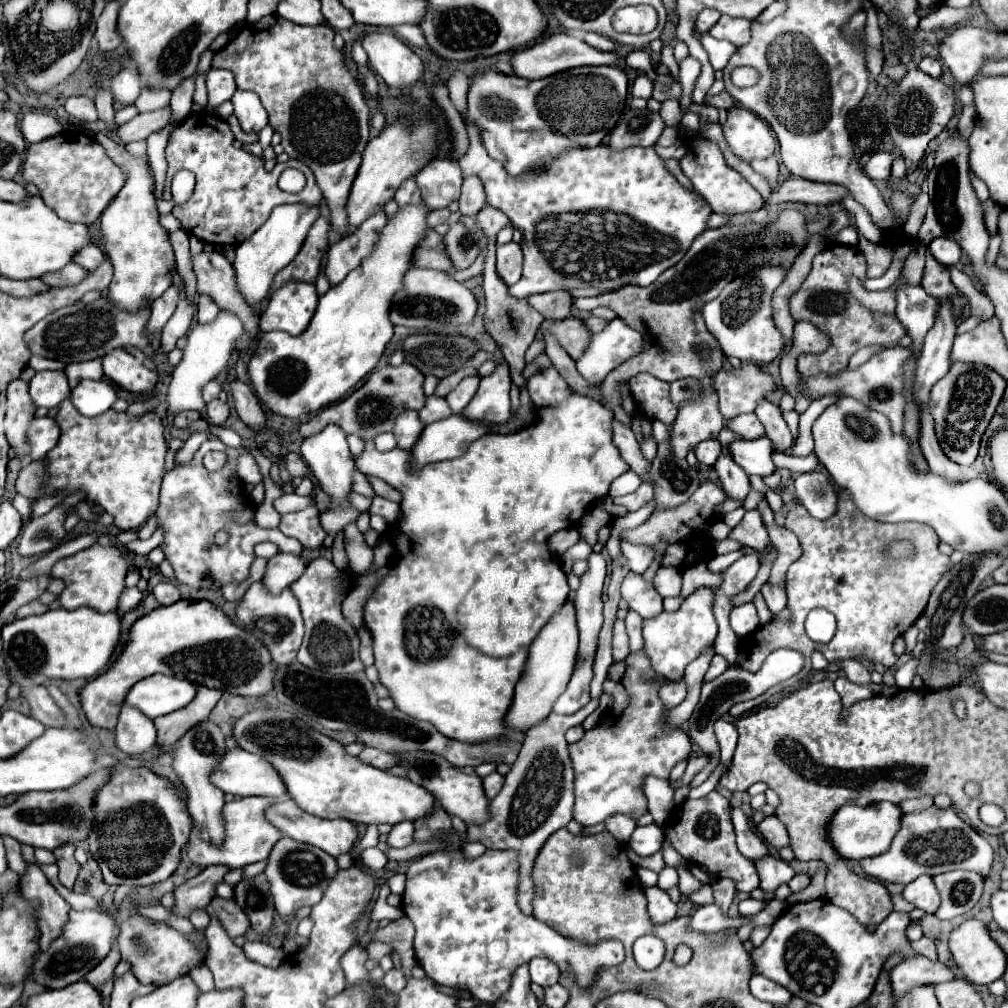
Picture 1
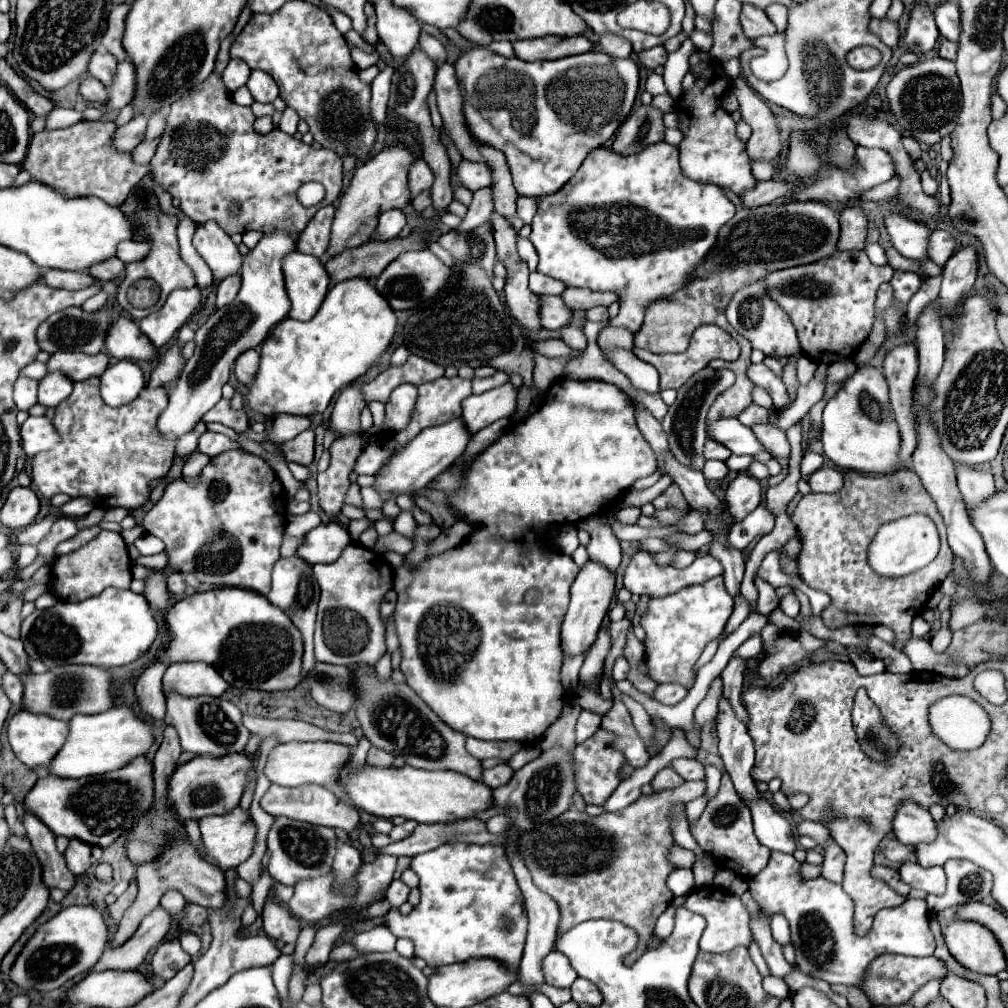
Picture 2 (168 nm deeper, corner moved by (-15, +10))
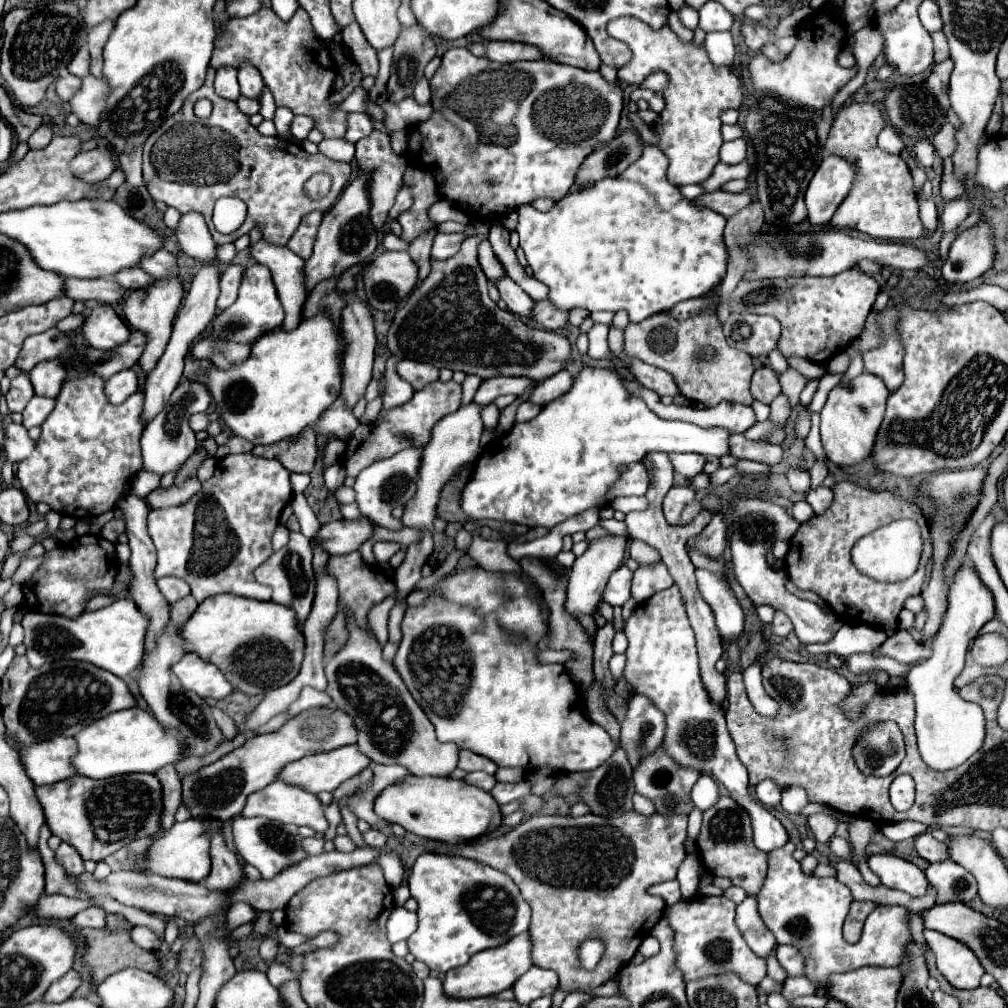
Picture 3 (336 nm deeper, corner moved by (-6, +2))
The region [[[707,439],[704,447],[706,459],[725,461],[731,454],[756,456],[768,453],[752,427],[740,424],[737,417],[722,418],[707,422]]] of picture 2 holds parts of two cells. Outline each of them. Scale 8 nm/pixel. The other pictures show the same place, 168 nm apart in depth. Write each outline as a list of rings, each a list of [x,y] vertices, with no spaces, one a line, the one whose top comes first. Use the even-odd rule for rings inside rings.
[[[737,417],[707,422],[707,434],[733,454],[754,457],[759,453],[768,453],[765,445],[755,436],[752,427],[740,424]]]
[[[707,439],[704,447],[704,455],[706,459],[722,460],[725,461],[731,456],[732,452],[728,451],[727,447],[723,444],[716,443],[715,440]]]

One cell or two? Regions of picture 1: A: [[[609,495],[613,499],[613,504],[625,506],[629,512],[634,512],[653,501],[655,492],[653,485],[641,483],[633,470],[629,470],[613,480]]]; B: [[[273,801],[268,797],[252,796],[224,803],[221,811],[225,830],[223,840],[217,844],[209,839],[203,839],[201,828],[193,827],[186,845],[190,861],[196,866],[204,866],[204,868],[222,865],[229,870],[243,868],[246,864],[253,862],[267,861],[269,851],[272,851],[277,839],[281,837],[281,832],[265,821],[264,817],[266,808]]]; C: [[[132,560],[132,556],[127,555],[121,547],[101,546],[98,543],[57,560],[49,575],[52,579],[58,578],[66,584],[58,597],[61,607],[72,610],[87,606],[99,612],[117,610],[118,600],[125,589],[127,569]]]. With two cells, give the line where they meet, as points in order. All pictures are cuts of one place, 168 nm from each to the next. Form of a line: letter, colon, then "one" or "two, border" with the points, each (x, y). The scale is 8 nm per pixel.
A: two, border (640, 482), (634, 491), (612, 498)
B: one
C: one

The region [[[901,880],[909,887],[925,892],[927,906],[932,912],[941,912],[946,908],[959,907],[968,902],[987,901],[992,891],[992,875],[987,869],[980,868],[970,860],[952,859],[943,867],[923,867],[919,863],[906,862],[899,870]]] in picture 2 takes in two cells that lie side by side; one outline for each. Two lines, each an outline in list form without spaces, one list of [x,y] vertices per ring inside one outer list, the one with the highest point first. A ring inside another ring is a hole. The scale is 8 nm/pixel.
[[[952,859],[942,867],[946,874],[946,889],[941,896],[926,896],[932,912],[959,907],[968,902],[987,901],[992,891],[992,875],[970,860]]]
[[[906,862],[899,870],[901,880],[909,887],[927,895],[941,896],[946,889],[946,874],[941,866],[923,867],[919,863]]]

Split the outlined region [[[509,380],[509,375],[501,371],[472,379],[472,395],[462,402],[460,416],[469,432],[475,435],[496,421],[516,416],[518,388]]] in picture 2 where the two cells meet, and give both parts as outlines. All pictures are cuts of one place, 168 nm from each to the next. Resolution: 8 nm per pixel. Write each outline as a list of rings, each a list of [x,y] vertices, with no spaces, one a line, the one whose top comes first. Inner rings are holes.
[[[496,371],[492,376],[485,378],[474,377],[472,379],[472,394],[483,394],[483,392],[498,388],[509,380],[509,375],[501,371]]]
[[[507,381],[483,394],[472,394],[462,402],[462,422],[474,435],[479,430],[501,419],[512,419],[517,414],[518,388]]]

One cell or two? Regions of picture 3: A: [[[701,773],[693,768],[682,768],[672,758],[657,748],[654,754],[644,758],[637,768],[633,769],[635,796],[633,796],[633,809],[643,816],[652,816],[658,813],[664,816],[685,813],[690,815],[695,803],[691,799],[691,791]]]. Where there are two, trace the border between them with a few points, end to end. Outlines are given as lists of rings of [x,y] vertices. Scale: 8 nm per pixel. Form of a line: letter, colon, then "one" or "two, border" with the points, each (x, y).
A: two, border (635, 793), (640, 793), (649, 799), (653, 804), (655, 812)

